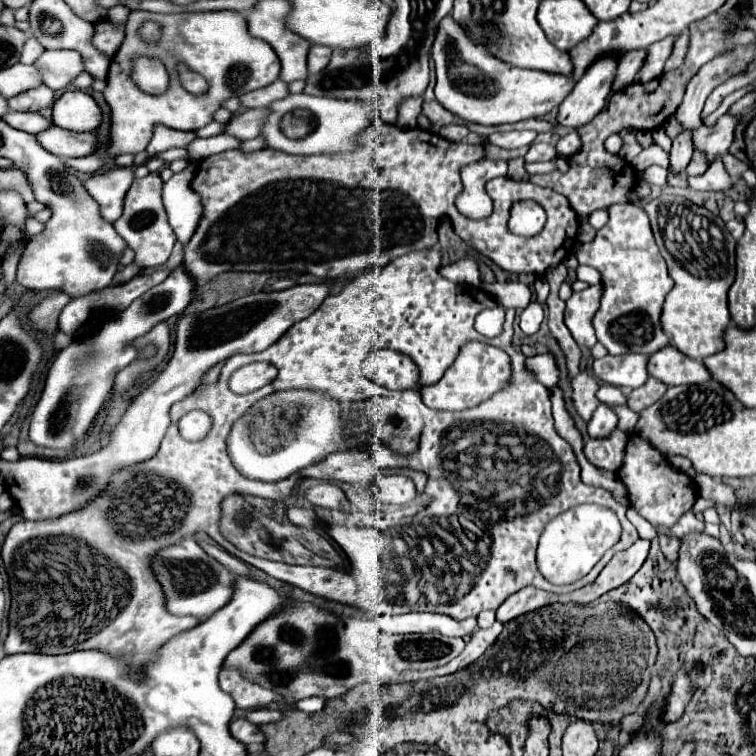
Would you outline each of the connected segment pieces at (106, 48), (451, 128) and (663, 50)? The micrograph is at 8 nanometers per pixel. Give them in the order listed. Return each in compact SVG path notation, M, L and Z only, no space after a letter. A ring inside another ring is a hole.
M99 20L95 22L95 34L93 34L93 46L105 54L107 58L113 58L113 54L119 50L121 42L125 38L125 24L113 24L111 20Z
M447 124L447 126L441 126L441 130L439 130L439 136L447 138L449 142L461 142L467 134L469 134L469 130L459 124Z
M673 36L651 44L643 66L641 66L639 74L635 76L635 82L649 82L651 78L657 78L663 72L663 66L671 54L671 48L673 48Z

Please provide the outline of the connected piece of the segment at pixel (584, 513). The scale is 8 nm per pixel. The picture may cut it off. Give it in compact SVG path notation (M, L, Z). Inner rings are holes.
M581 504L555 516L543 530L537 548L537 566L551 584L573 584L583 578L599 558L619 542L619 518L611 510L593 504Z

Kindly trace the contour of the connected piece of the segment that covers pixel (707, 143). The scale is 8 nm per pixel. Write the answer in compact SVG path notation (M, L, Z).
M723 114L715 126L699 126L697 130L693 130L693 146L703 150L707 154L707 160L711 162L717 152L725 152L733 144L739 120L741 114L739 116Z

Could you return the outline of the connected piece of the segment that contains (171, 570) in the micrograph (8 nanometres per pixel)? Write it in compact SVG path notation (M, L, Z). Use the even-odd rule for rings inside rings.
M183 538L181 542L159 550L155 560L151 560L151 570L163 586L167 610L175 616L195 616L203 620L225 606L233 594L233 574L207 556L193 538Z

